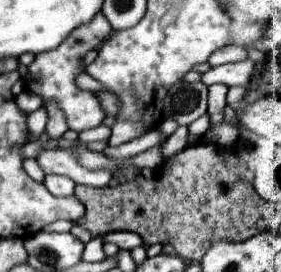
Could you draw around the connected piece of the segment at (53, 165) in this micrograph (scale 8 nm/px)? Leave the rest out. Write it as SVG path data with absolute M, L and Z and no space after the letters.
M53 149L53 151L43 151L37 157L39 165L45 169L45 173L55 173L55 175L65 175L75 183L81 185L91 185L91 187L105 187L113 179L111 169L99 169L91 171L83 167L75 153L71 149Z

